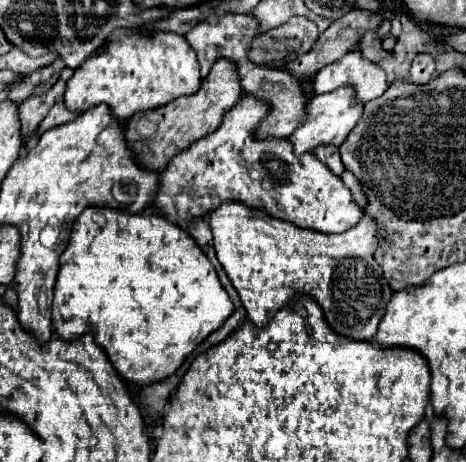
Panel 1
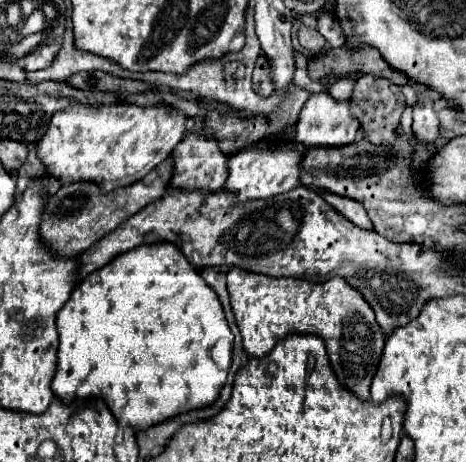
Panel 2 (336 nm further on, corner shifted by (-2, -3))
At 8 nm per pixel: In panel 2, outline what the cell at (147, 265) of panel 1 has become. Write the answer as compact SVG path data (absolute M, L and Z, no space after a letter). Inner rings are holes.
M161 242L161 244L145 244L141 248L133 248L129 252L123 252L121 256L113 258L109 264L105 264L103 268L87 274L71 292L69 300L63 304L63 308L57 312L57 332L59 332L59 348L57 348L57 372L53 376L51 388L55 392L55 396L59 396L65 402L73 402L77 398L103 398L105 404L109 406L109 410L113 412L115 420L121 426L131 426L133 430L145 430L153 424L159 424L175 414L187 412L191 408L203 408L213 404L213 400L219 396L221 386L225 384L227 378L227 370L221 370L213 356L211 356L211 348L215 346L217 340L227 338L233 340L233 334L229 330L225 312L221 308L221 302L217 300L217 294L205 284L205 280L201 280L201 274L197 268L193 268L193 264L189 264L189 260L185 260L185 256L181 256L181 250L177 250L175 244L169 242Z

